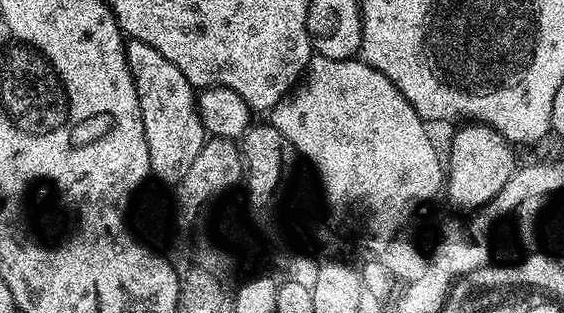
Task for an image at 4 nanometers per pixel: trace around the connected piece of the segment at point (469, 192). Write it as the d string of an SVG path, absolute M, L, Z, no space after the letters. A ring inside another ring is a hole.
M466 122L461 125L462 129L450 140L450 160L448 156L448 181L445 183L445 195L450 195L450 200L458 208L470 208L477 210L483 208L500 190L504 190L508 180L512 178L516 171L514 164L514 152L510 141L506 140L496 131L495 128L489 128L487 124L477 122Z

